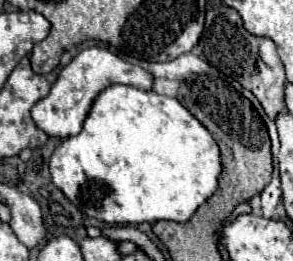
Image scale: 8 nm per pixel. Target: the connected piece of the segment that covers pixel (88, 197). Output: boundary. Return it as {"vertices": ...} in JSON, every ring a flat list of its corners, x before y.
{"vertices":[[117,84,105,88,97,96,83,130,55,148,49,160,49,170,51,182,71,204,91,218,109,224,155,224,159,220,187,222,195,210,215,194,221,174,221,156,209,130,183,108,179,100]]}

